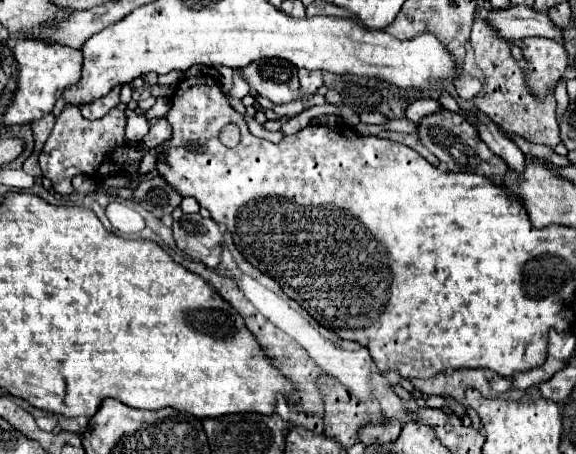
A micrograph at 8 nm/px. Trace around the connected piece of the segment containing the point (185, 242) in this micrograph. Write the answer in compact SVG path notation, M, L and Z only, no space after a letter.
M199 213L183 215L173 223L175 243L195 261L203 261L209 269L215 269L219 263L219 253L223 245L221 231L213 219L205 219Z

